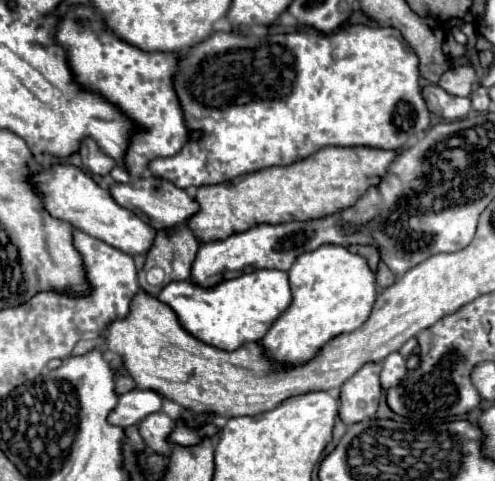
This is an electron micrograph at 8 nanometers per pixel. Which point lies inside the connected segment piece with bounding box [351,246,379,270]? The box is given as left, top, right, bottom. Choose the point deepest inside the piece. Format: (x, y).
(371, 253)

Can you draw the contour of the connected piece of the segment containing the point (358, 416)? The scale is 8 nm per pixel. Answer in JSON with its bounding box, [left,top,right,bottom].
[339,362,381,424]

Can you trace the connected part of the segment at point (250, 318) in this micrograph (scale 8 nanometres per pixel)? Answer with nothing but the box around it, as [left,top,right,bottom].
[157,270,293,350]

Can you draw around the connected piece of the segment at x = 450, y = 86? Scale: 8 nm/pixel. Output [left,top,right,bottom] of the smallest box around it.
[439,64,477,96]

